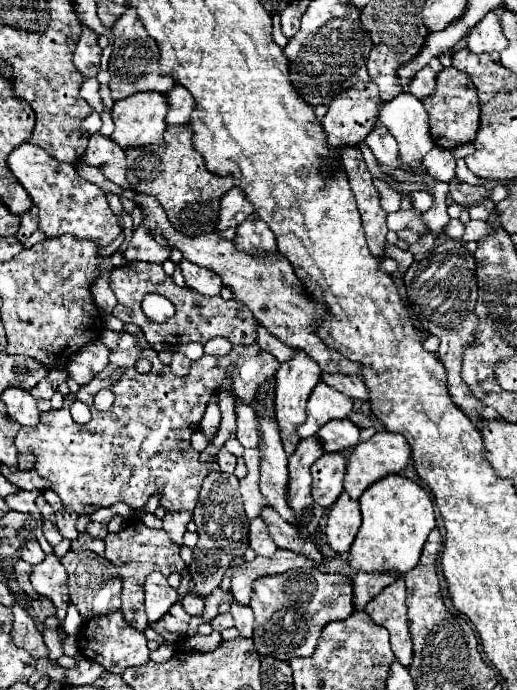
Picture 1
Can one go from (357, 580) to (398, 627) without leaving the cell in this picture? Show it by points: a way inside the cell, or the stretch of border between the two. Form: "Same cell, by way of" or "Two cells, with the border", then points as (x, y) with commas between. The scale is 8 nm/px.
Two cells, with the border (364, 610), (364, 607), (376, 595), (379, 595), (394, 581), (402, 578)

